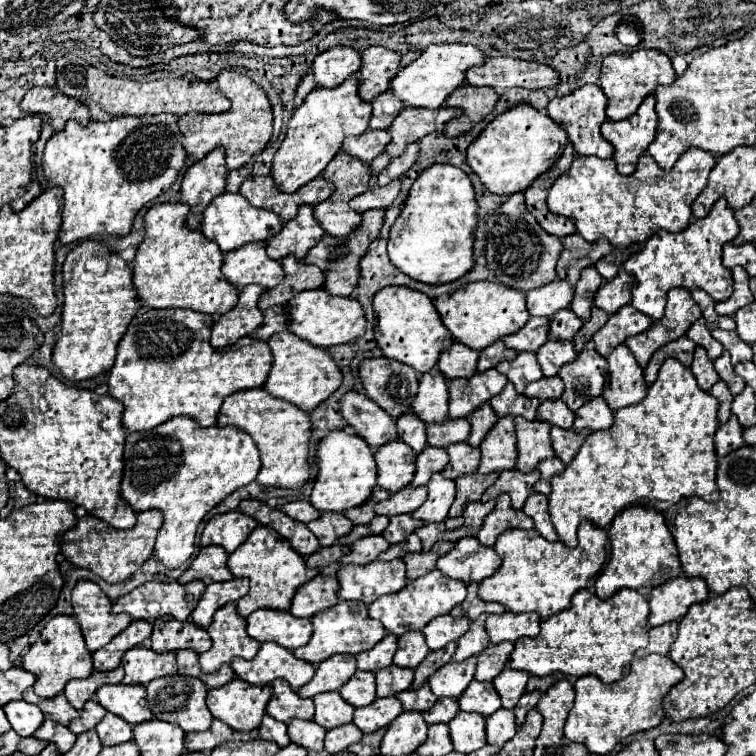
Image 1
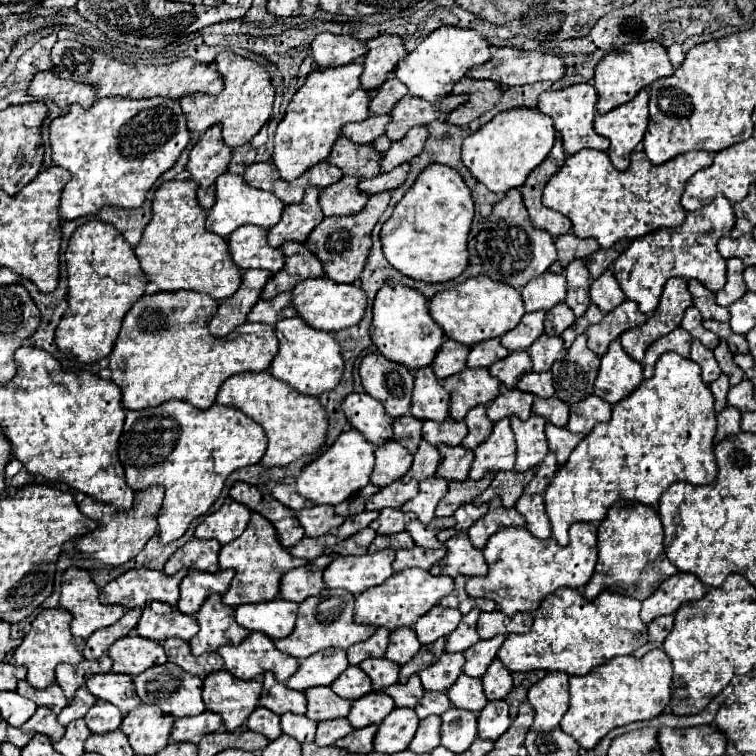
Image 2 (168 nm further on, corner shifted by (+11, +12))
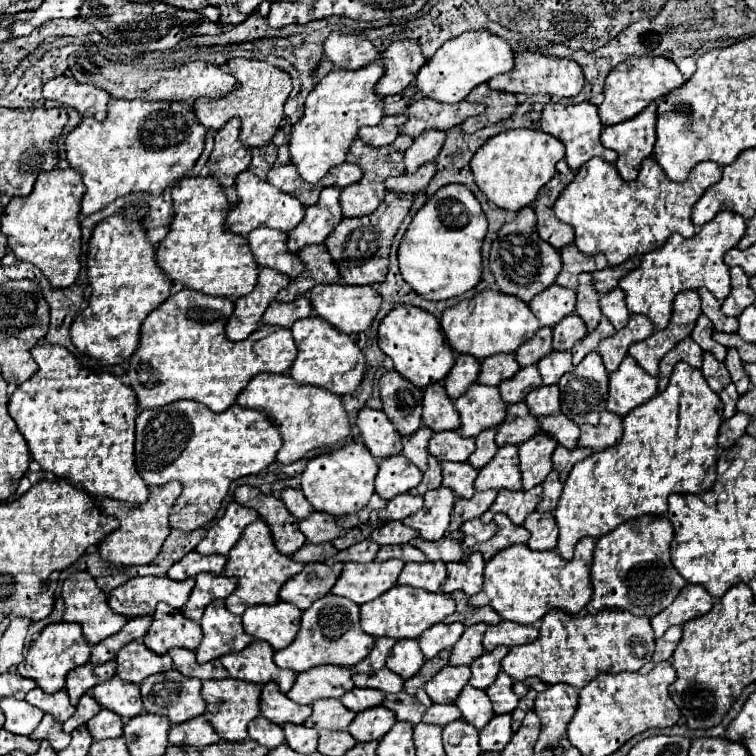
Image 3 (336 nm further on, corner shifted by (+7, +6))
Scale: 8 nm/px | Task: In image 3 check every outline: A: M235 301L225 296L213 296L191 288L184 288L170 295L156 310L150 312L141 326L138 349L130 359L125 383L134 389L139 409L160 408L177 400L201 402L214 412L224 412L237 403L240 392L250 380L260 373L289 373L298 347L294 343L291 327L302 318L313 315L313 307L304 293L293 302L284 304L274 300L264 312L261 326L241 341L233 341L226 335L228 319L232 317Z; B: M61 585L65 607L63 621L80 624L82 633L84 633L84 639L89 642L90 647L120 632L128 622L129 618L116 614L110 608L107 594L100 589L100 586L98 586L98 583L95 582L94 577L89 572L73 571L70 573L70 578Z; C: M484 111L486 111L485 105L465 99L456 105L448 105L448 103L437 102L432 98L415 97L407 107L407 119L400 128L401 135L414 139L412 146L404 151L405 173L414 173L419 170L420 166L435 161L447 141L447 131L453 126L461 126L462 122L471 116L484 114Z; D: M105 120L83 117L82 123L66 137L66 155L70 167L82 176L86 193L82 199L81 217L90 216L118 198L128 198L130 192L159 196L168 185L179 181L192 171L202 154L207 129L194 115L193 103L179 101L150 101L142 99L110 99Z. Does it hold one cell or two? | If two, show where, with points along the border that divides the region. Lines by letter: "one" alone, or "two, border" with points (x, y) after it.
A: two, border (261, 325), (276, 324), (290, 329)
B: one
C: two, border (446, 131), (429, 128), (414, 139)
D: one

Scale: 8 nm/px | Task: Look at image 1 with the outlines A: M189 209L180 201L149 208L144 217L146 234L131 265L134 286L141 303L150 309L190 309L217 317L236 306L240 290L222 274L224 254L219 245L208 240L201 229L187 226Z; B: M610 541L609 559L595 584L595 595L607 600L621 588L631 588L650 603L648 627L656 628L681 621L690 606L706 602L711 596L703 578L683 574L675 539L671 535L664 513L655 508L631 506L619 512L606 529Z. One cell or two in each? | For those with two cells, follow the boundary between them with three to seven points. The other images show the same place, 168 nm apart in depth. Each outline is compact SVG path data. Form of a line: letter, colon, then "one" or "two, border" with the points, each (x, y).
A: one
B: two, border (684, 575), (660, 583), (650, 591), (648, 598)

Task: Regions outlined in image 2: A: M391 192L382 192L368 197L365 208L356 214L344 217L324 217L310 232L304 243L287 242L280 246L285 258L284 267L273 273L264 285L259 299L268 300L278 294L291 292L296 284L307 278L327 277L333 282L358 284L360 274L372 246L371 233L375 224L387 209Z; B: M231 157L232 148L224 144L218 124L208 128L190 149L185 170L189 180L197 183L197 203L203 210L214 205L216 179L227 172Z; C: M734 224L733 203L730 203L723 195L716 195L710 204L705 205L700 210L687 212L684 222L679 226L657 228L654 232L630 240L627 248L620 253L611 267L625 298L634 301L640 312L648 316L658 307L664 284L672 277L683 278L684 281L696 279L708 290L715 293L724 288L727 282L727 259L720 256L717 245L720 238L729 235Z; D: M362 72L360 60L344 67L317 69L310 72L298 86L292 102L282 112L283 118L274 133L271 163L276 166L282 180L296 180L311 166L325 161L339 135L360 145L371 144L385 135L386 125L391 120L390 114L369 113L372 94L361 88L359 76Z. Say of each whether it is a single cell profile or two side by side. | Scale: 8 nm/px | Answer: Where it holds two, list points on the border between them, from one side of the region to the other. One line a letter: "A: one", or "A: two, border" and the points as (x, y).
A: two, border (303, 244), (319, 261), (324, 275)
B: one
C: one
D: two, border (369, 113), (359, 121), (347, 122), (339, 130), (340, 134)

